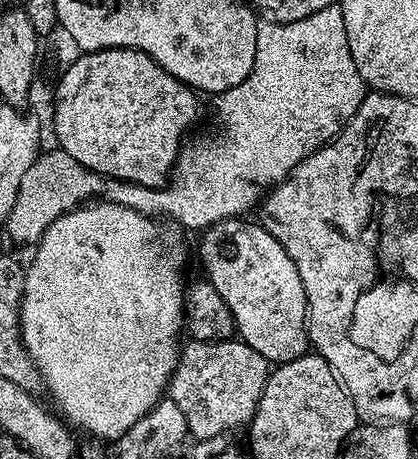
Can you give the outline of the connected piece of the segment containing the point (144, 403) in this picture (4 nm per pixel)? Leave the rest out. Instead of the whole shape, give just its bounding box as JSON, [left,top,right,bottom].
[22,200,187,443]

